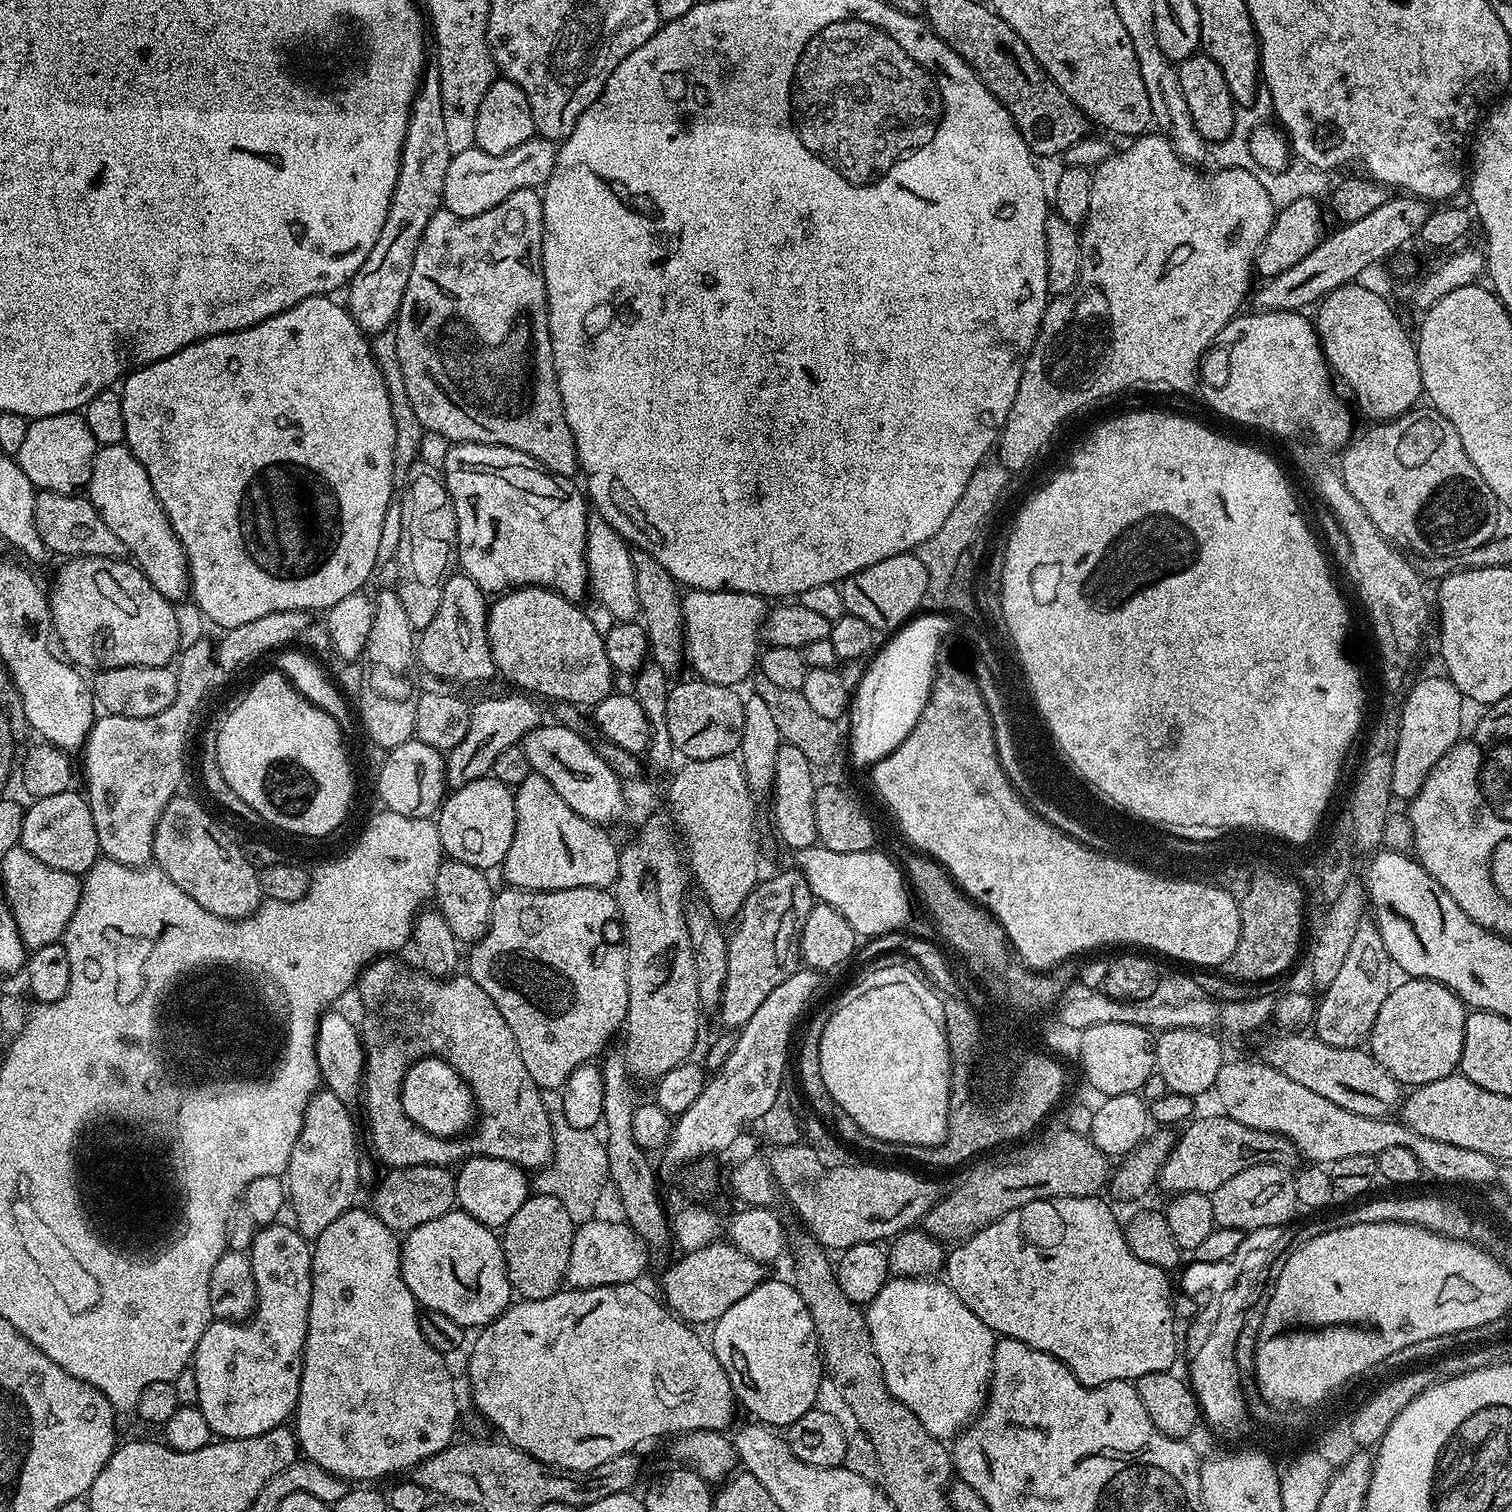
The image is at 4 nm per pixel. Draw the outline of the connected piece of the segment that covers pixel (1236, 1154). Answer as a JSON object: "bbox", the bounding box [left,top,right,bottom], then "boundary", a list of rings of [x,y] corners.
{"bbox":[1159,1114,1298,1194],"boundary":[[[1223,1114],[1204,1116],[1201,1120],[1193,1119],[1184,1130],[1184,1133],[1181,1131],[1177,1135],[1176,1145],[1172,1147],[1172,1152],[1160,1171],[1159,1187],[1161,1189],[1164,1187],[1168,1194],[1182,1192],[1210,1194],[1218,1190],[1222,1182],[1234,1178],[1234,1174],[1242,1174],[1242,1170],[1250,1166],[1273,1164],[1291,1169],[1292,1163],[1298,1160],[1295,1143],[1290,1137],[1242,1126],[1242,1122],[1234,1122]]]}

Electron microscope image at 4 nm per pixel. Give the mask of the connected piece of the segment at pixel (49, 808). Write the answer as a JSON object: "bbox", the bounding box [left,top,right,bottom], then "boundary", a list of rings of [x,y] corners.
{"bbox":[19,790,101,874],"boundary":[[[69,790],[33,799],[31,803],[24,814],[19,845],[55,870],[87,874],[101,855],[87,799],[81,793],[79,796],[76,790]]]}

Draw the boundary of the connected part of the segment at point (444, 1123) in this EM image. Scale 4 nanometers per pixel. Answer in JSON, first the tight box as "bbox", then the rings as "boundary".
{"bbox":[400,1057,475,1139],"boundary":[[[424,1057],[411,1065],[400,1084],[403,1112],[420,1128],[444,1139],[456,1138],[475,1123],[475,1100],[465,1080],[440,1057]]]}

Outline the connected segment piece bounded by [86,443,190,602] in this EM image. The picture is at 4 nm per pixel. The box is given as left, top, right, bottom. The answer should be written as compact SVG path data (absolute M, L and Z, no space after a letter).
M127 444L97 447L96 457L92 463L92 473L88 479L86 499L94 506L94 510L98 510L102 522L106 522L106 526L110 526L110 530L114 530L114 534L118 534L118 538L122 538L125 553L144 573L144 577L152 583L154 590L158 590L158 594L162 594L173 602L180 602L179 600L183 596L189 595L188 559L184 553L182 542L170 526L162 502L158 502L158 494L154 494L154 486L150 486L150 478L142 466L142 462L138 462L138 458L134 458L134 454L128 449Z

